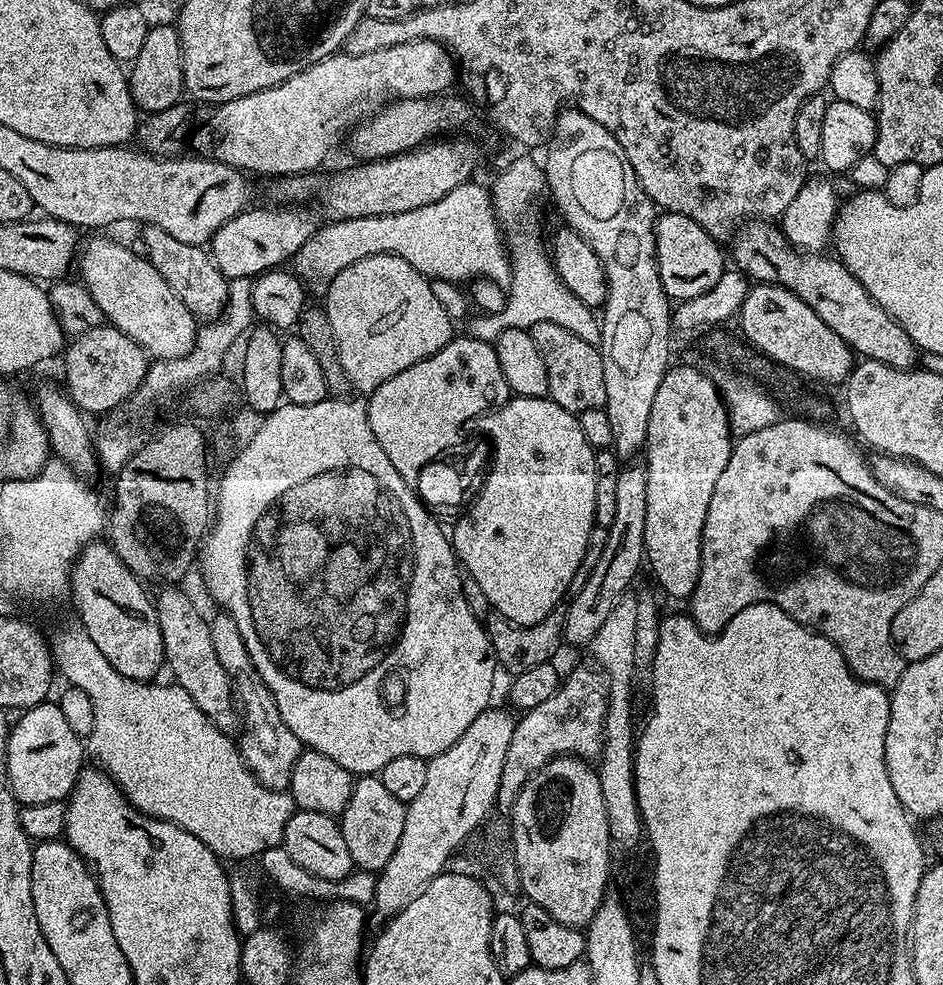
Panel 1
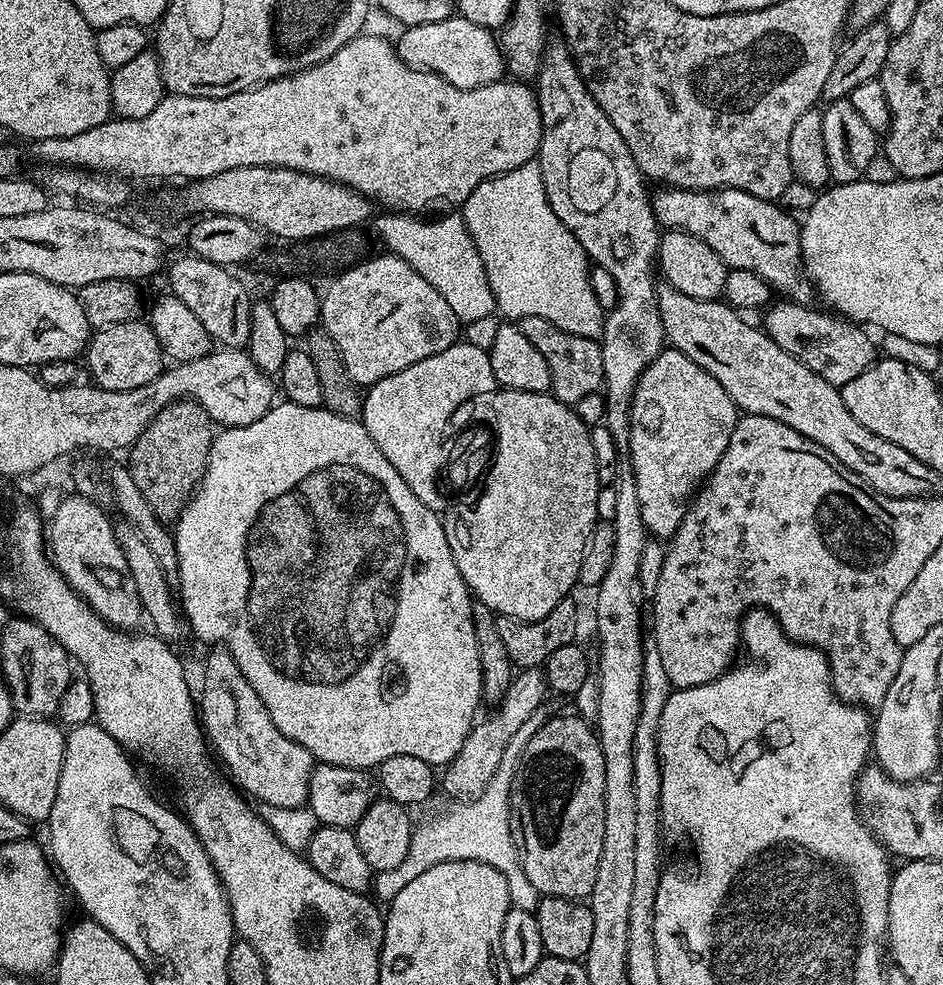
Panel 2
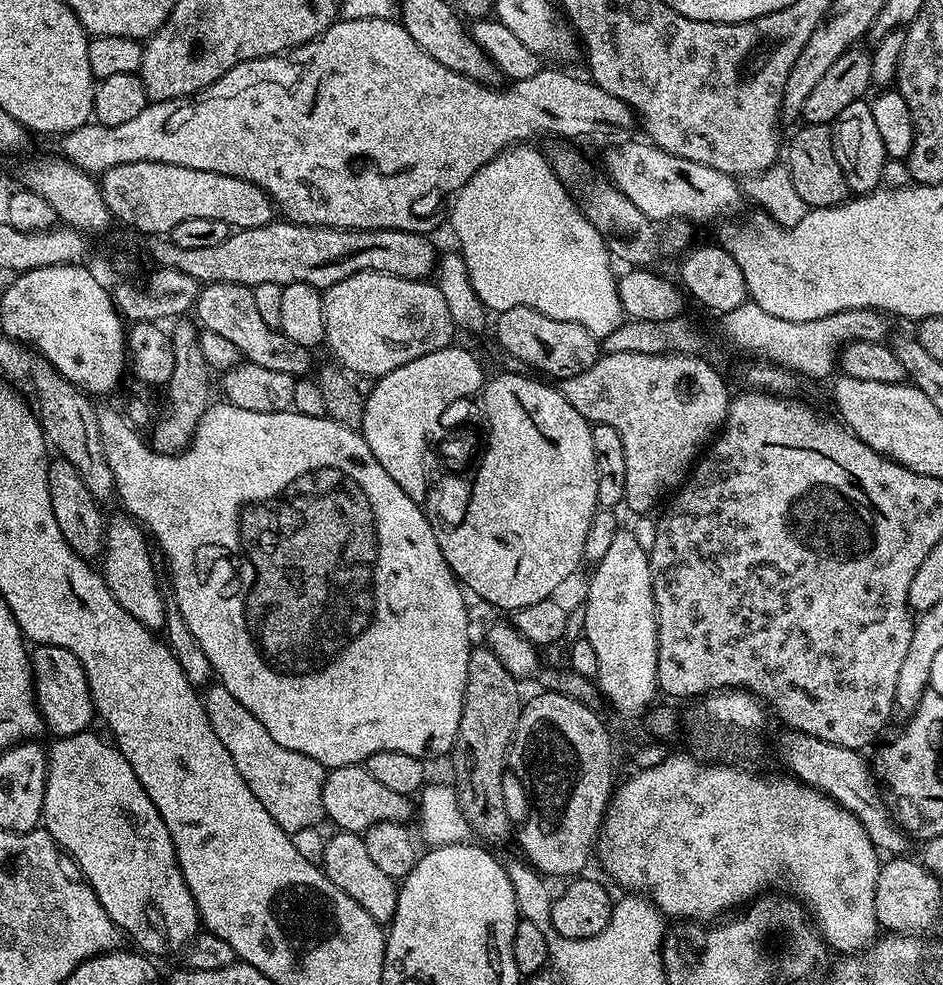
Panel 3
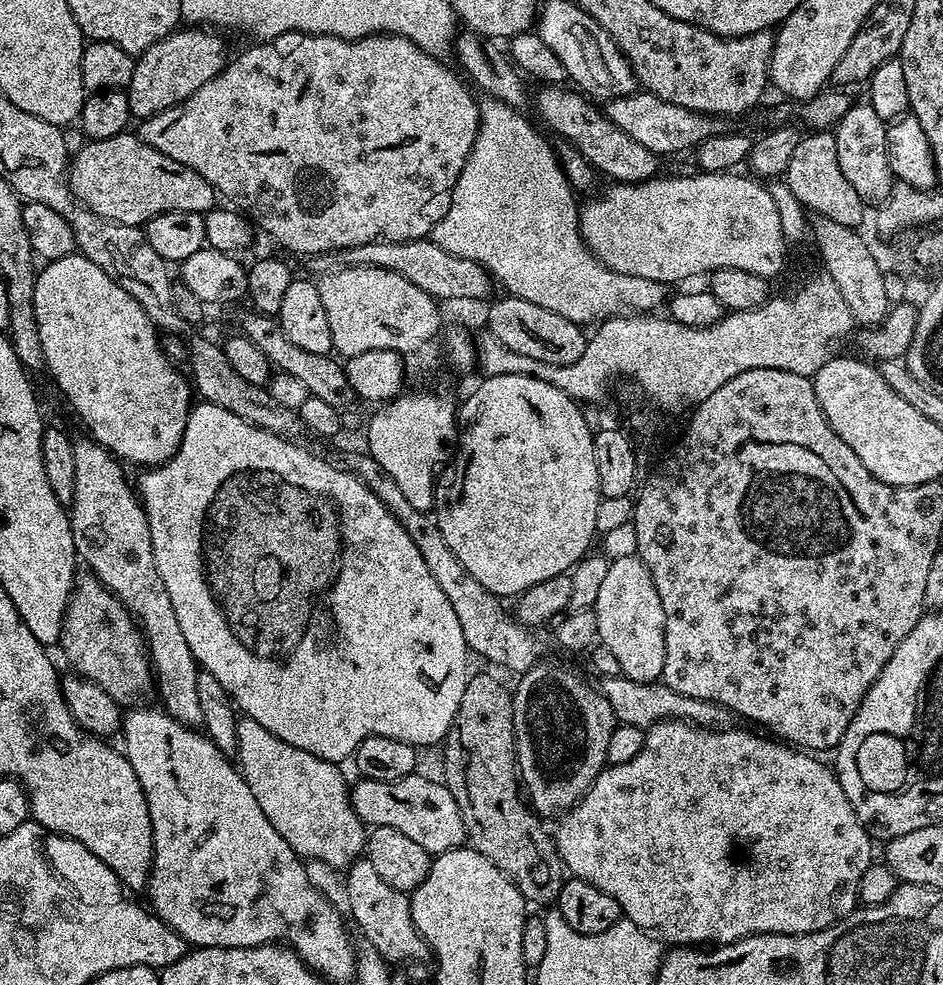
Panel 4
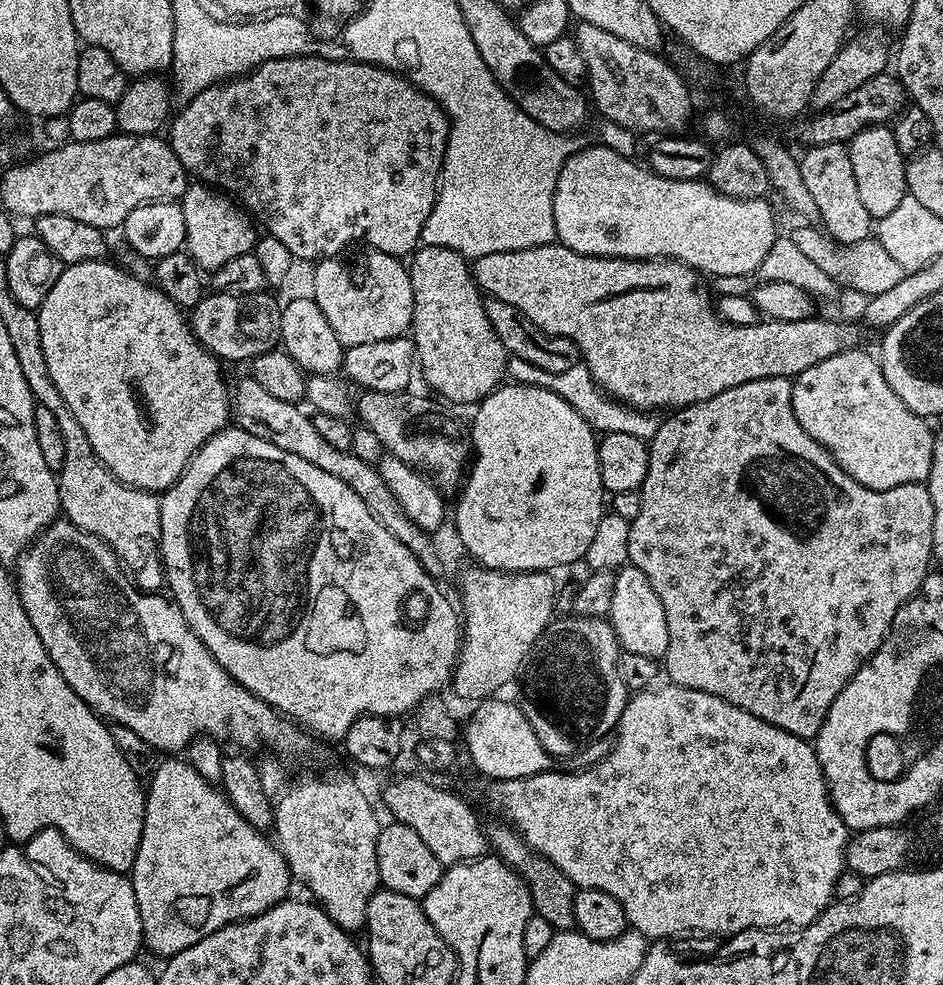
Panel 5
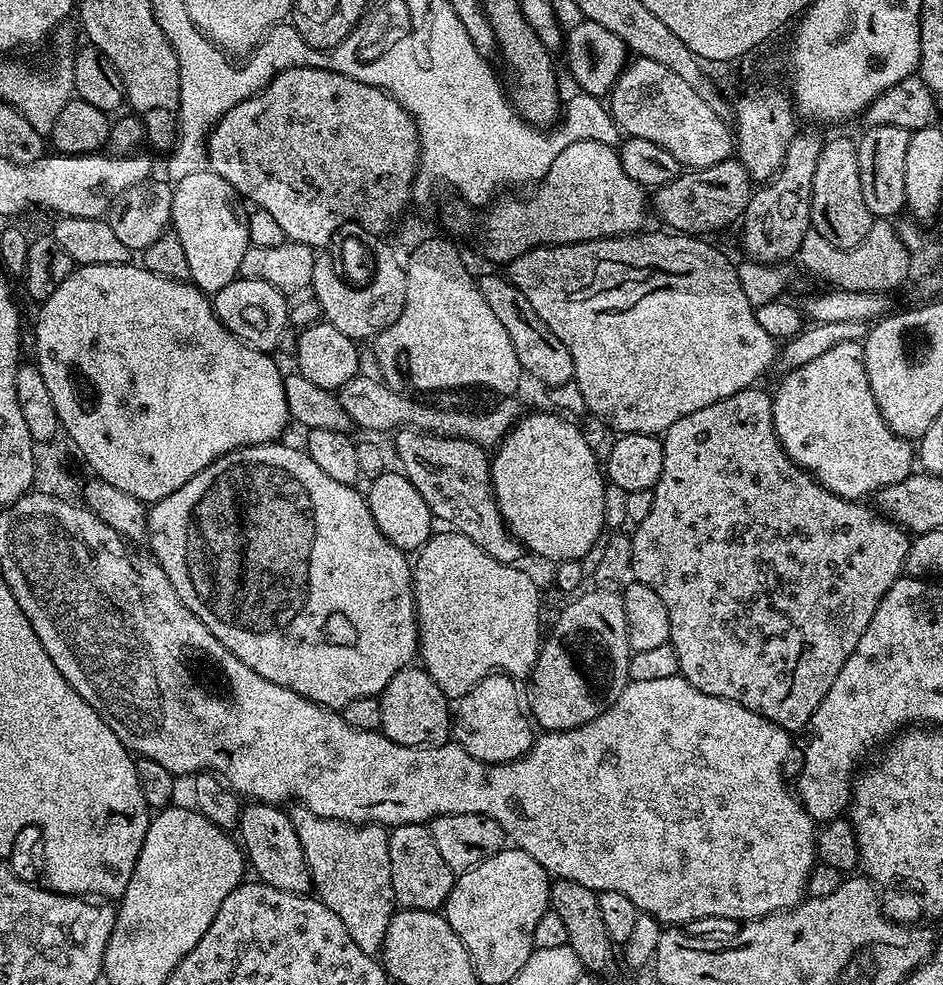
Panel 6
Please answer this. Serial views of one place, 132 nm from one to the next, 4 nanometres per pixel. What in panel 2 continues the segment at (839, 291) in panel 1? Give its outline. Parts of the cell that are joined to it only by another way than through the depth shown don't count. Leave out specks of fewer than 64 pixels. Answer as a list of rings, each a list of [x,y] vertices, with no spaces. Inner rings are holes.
[[[673,188],[671,190],[660,190],[660,193],[651,197],[652,209],[656,215],[656,223],[660,225],[661,229],[664,230],[679,230],[682,232],[689,232],[691,236],[697,236],[699,240],[704,240],[706,246],[710,246],[717,252],[722,258],[722,262],[728,265],[729,269],[732,270],[750,270],[754,274],[758,274],[765,280],[768,285],[773,289],[776,288],[780,292],[785,292],[789,301],[798,304],[811,305],[814,300],[814,285],[811,280],[808,279],[804,270],[804,261],[800,254],[800,230],[801,225],[798,223],[797,217],[793,215],[791,211],[785,210],[779,203],[763,200],[758,198],[754,194],[746,194],[746,190],[738,190],[737,188],[706,188],[703,190],[697,190],[694,188]]]

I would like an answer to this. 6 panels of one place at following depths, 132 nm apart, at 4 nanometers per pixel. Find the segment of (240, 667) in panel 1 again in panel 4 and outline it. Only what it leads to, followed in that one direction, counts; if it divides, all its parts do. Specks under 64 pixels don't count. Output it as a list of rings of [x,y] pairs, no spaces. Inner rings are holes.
[[[237,719],[236,729],[235,763],[258,806],[262,806],[262,814],[270,818],[270,826],[290,842],[292,849],[304,860],[321,860],[339,870],[361,859],[366,848],[366,826],[354,810],[350,784],[340,773],[341,765],[282,742],[253,720]]]

